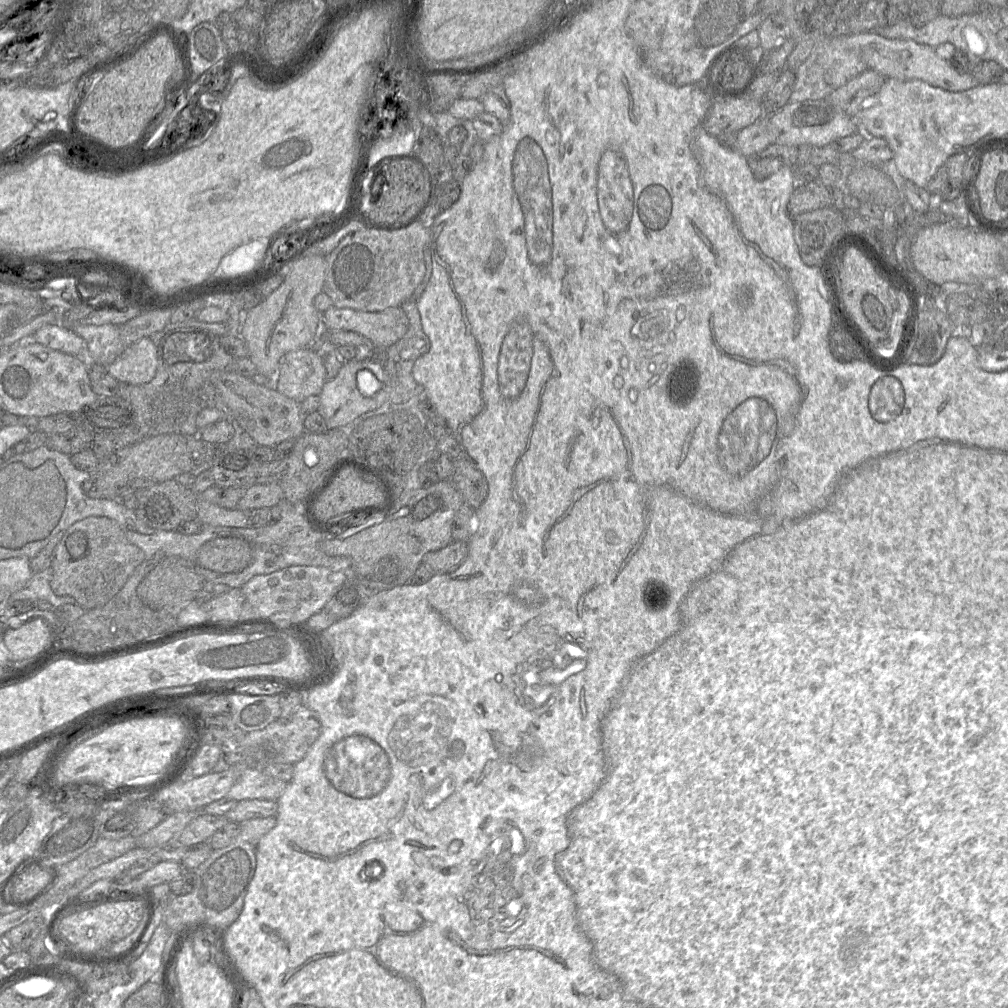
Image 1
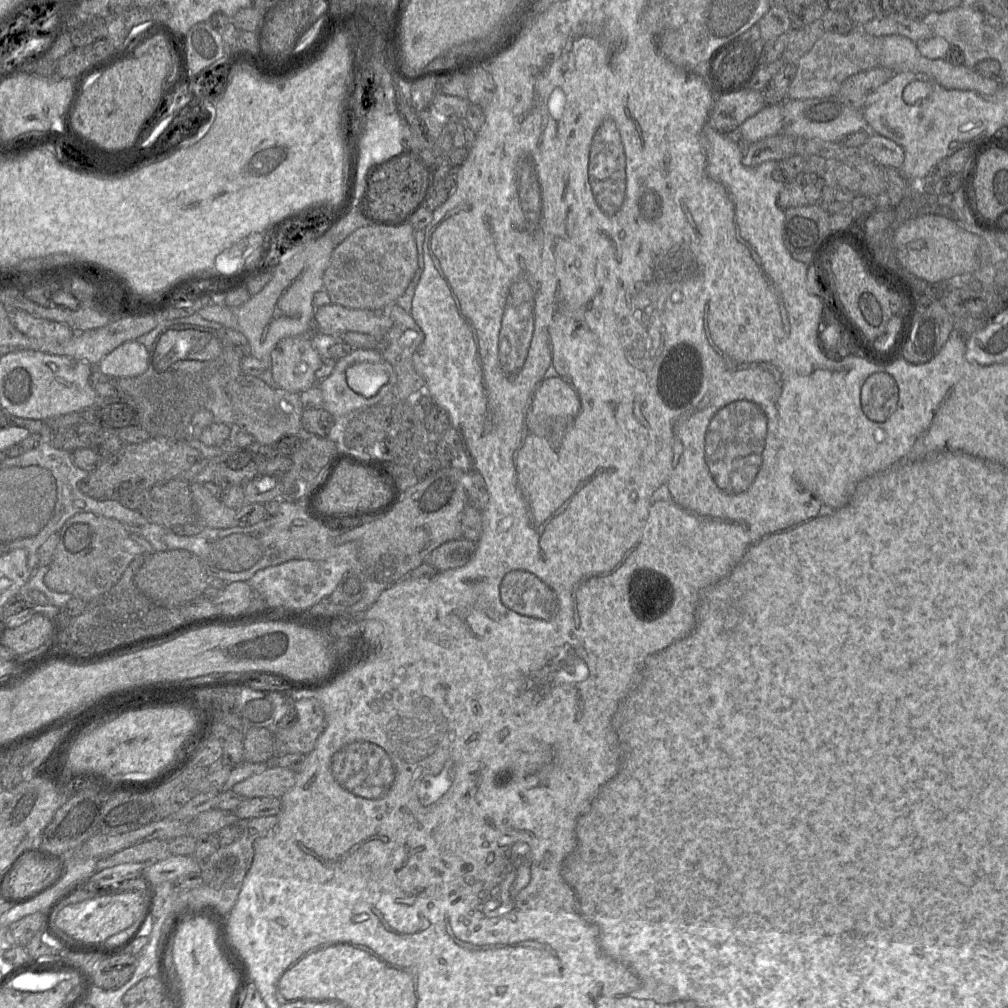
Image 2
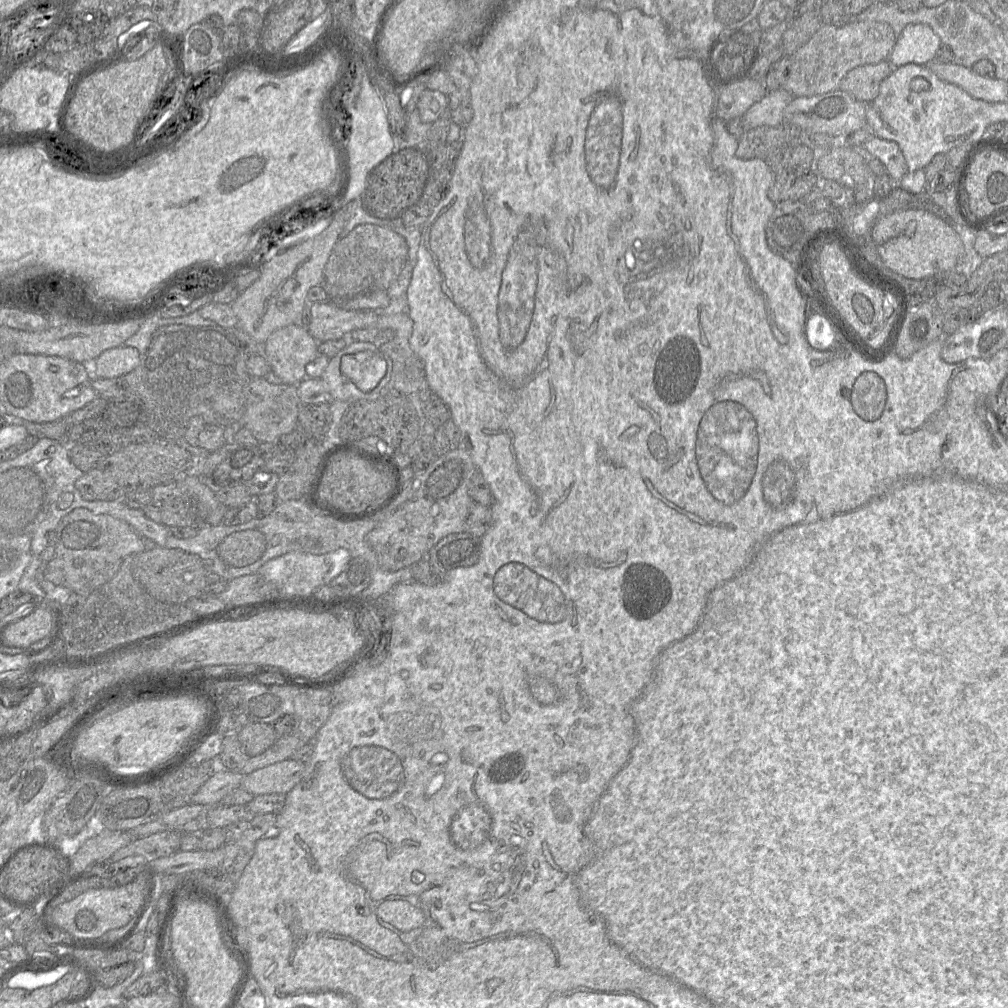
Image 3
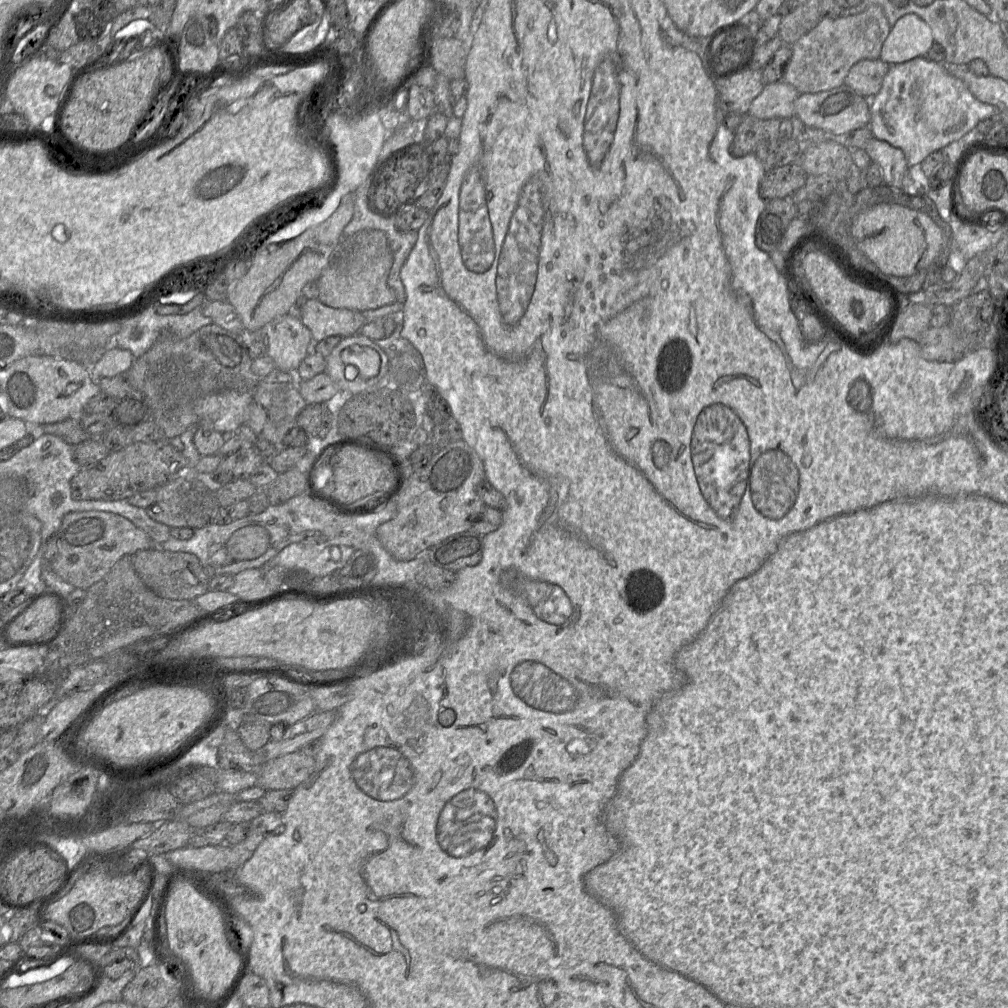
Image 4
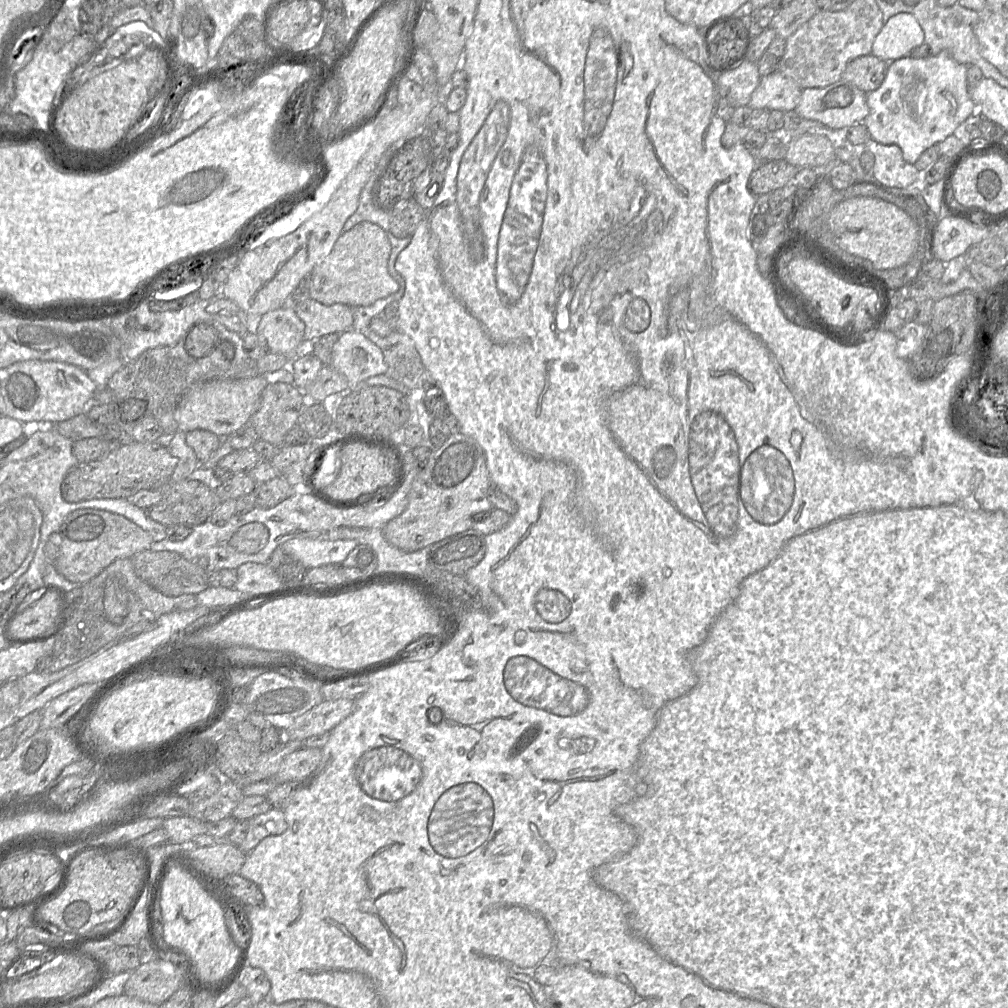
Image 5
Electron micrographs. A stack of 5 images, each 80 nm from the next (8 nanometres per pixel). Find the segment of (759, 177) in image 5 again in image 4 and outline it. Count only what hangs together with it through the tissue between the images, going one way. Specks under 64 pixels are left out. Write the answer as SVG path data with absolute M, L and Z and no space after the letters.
M799 163L767 170L759 187L759 194L764 200L790 197L804 187L808 177Z

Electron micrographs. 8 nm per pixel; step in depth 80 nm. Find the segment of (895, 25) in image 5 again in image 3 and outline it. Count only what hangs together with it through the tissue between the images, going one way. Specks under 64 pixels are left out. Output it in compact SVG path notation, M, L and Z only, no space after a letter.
M911 23L896 37L888 61L893 67L908 63L927 65L935 58L940 45L940 38L929 25Z

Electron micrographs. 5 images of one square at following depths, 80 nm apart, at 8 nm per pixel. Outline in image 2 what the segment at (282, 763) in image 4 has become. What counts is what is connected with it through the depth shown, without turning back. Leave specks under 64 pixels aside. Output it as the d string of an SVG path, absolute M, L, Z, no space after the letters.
M279 766L254 774L231 789L243 798L281 798L296 782L297 773Z

